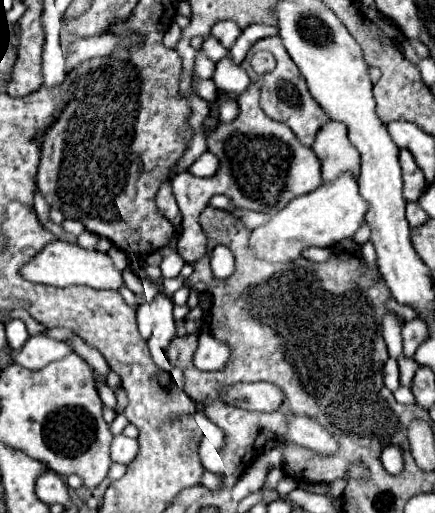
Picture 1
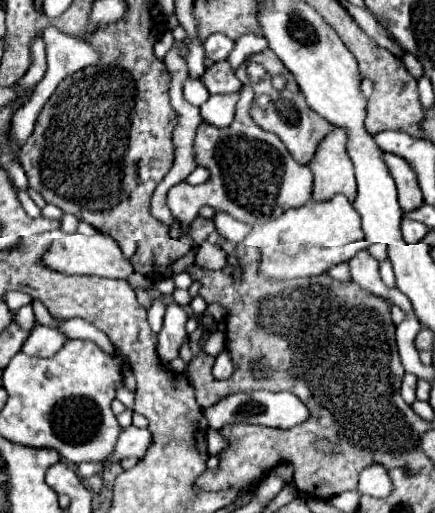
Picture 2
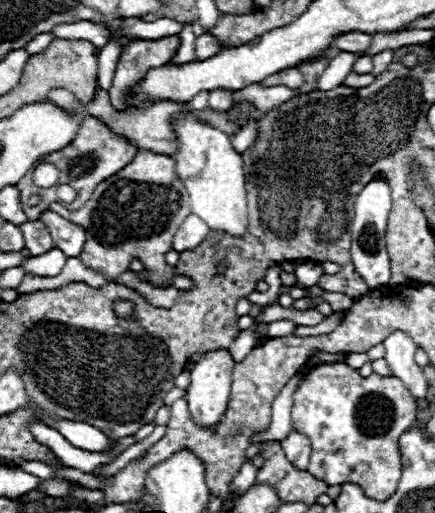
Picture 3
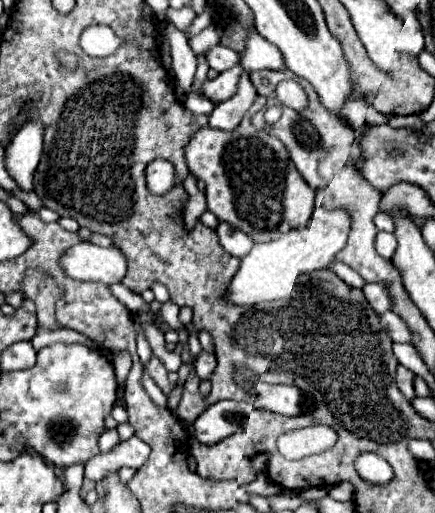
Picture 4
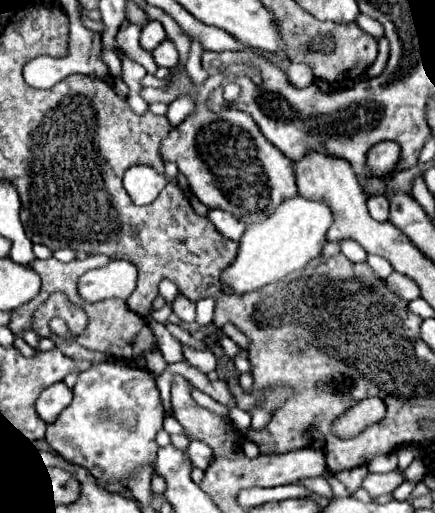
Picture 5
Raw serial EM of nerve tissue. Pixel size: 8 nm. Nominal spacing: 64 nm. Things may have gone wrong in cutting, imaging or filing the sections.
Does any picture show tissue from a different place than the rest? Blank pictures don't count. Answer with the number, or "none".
none

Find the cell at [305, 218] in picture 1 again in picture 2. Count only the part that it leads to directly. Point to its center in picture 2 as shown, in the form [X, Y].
[310, 235]

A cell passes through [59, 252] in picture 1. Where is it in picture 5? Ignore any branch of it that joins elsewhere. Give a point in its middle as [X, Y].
[116, 280]

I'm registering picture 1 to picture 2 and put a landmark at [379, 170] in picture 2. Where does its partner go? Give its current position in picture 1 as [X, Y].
[386, 159]

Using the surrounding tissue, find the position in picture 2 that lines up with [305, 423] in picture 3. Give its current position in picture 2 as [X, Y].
[65, 350]

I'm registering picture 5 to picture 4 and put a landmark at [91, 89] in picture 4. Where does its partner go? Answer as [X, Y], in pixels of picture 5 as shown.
[49, 121]

